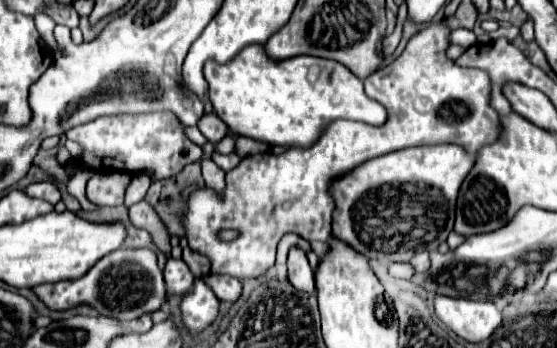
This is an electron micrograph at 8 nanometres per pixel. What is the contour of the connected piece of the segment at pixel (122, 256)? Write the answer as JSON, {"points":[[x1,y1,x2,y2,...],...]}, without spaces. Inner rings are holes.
{"points":[[118,248,112,254,104,256,94,264,94,268,70,282,43,284,33,288,36,296,50,310,70,310,80,304,92,306,100,316,110,316,116,320,134,320,142,314,150,314,160,310,166,304,166,286,162,278,162,270,158,268,156,254,148,248]]}

